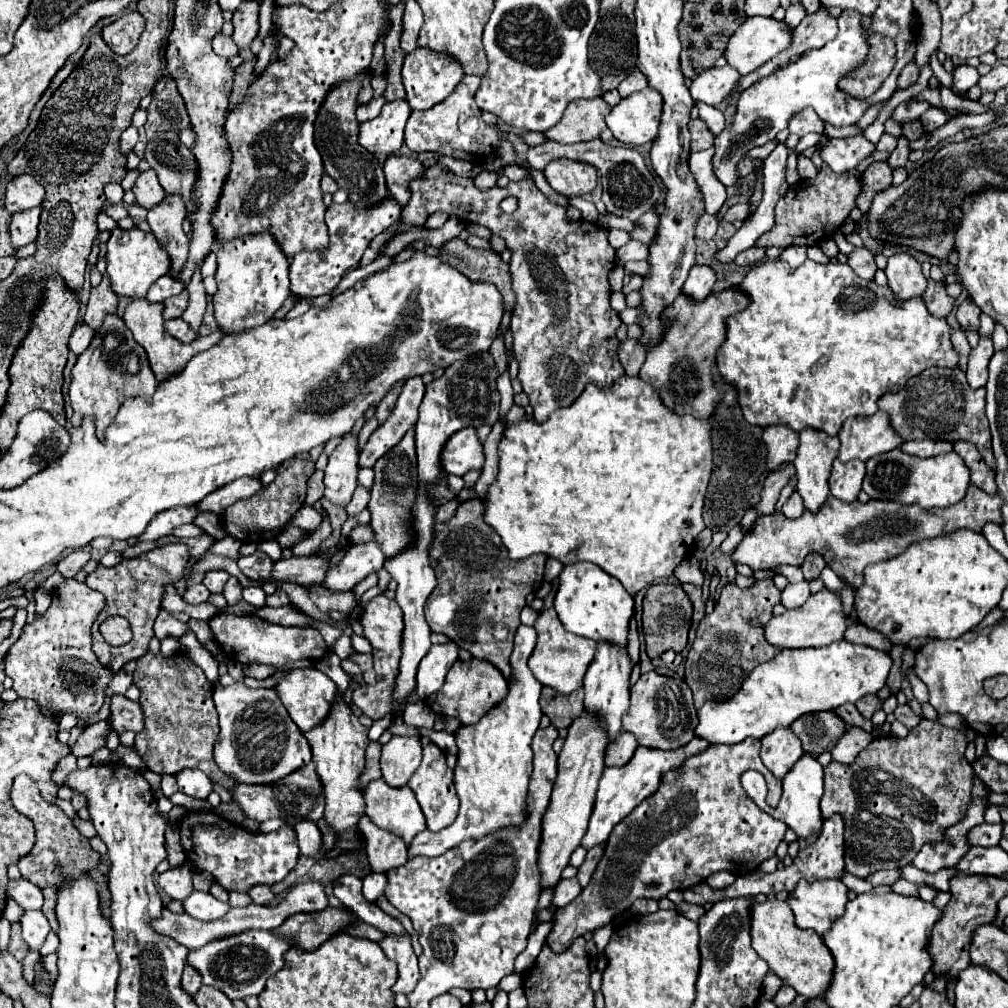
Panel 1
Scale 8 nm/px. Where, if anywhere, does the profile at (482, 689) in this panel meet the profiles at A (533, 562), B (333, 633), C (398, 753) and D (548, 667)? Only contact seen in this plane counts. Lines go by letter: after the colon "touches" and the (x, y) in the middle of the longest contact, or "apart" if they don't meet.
A: touches (493, 665)
B: apart
C: apart
D: apart

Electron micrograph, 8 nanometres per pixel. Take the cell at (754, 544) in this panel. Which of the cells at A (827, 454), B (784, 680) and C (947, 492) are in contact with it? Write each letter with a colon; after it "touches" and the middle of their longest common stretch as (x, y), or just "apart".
A: touches (819, 508)
B: apart
C: touches (920, 505)

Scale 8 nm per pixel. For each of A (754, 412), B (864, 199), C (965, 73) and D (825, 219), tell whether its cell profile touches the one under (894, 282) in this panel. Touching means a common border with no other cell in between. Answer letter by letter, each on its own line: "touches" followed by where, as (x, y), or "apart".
A: touches (898, 297)
B: apart
C: apart
D: apart

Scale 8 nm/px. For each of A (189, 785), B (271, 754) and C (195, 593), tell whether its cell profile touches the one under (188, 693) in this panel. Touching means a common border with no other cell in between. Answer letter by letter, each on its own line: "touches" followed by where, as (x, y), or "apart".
A: touches (197, 769)
B: touches (217, 738)
C: apart

